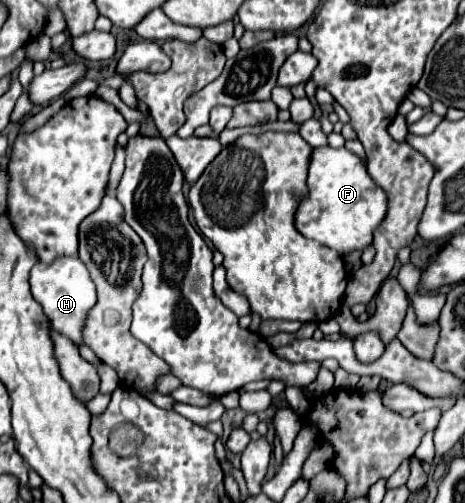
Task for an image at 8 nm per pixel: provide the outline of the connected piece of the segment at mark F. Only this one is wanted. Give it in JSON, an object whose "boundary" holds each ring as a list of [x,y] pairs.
{"boundary":[[[345,147],[313,149],[307,187],[309,197],[299,203],[295,213],[295,225],[307,239],[319,241],[341,255],[371,247],[373,233],[387,215],[389,199],[385,191],[369,177],[367,165],[361,157],[353,155]]]}

